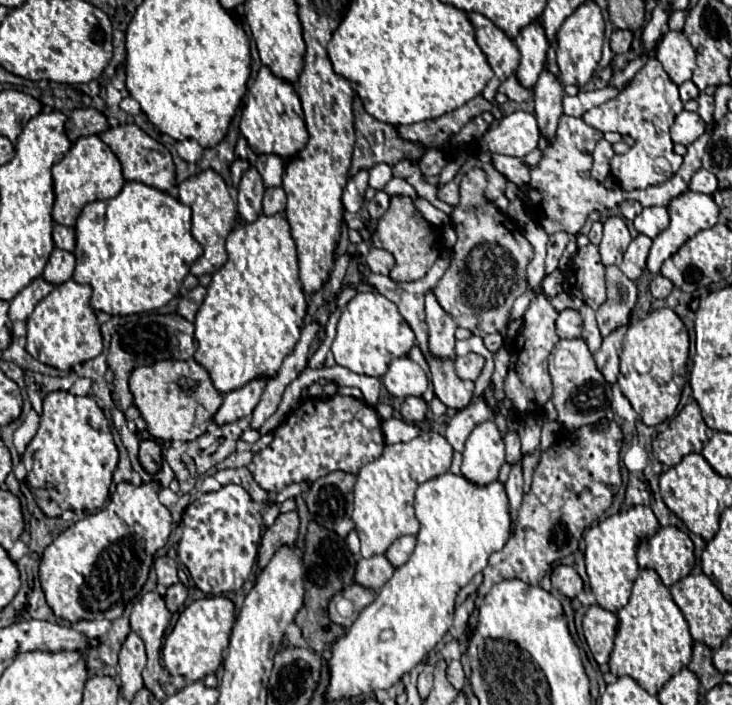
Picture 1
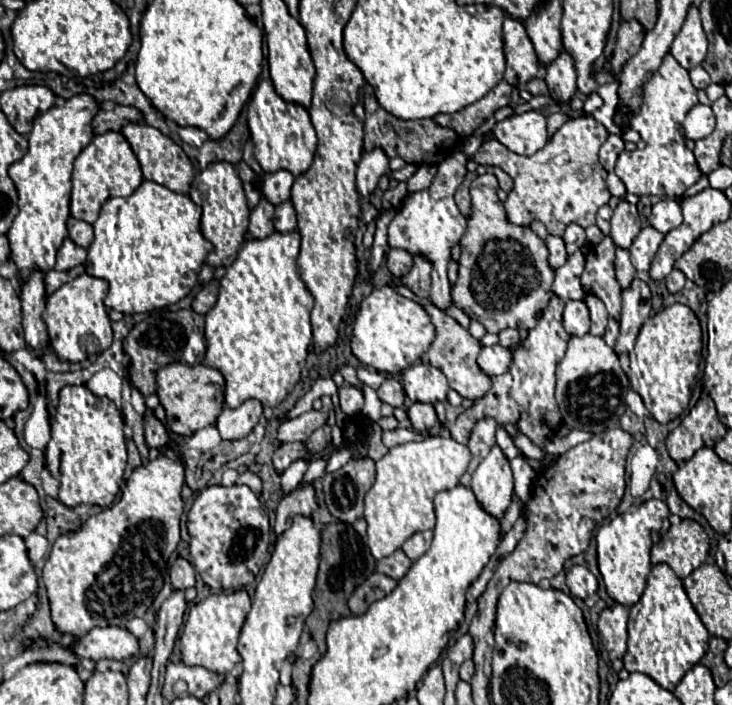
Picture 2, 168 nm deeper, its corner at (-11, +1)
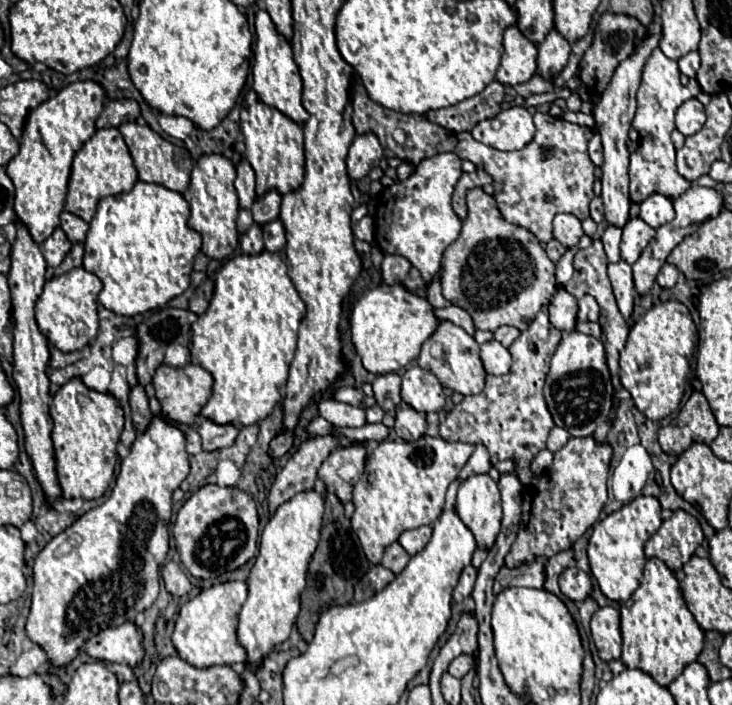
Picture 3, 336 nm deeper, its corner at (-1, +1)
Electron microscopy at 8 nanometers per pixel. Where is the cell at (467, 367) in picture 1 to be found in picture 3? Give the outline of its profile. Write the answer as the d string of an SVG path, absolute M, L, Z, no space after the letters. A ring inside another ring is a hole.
M490 340L490 342L482 344L480 358L482 358L488 374L500 376L500 374L506 374L512 366L512 358L510 358L508 348L504 348L498 340Z

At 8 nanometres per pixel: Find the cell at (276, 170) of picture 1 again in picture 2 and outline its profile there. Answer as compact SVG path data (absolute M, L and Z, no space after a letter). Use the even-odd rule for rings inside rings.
M276 170L264 174L264 184L262 184L262 194L276 206L280 202L290 200L290 188L292 188L294 176L288 170Z

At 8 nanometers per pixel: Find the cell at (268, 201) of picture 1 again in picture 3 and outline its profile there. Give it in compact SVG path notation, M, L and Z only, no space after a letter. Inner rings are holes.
M274 220L274 222L266 224L262 230L264 230L264 250L268 250L268 252L282 252L284 246L286 246L282 222Z

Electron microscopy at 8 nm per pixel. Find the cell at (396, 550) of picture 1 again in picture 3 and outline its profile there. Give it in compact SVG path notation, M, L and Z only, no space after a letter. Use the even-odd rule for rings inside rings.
M420 526L420 528L414 528L414 530L406 530L402 536L400 536L400 544L402 544L402 548L408 552L408 554L416 554L416 552L420 552L426 544L428 544L428 540L430 540L430 536L432 536L432 526Z

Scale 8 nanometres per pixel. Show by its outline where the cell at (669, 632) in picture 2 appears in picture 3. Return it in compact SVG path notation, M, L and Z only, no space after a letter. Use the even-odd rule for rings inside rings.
M650 558L638 590L620 608L622 614L622 662L650 674L660 686L668 686L694 662L704 646L704 630L688 610L674 572L658 558Z

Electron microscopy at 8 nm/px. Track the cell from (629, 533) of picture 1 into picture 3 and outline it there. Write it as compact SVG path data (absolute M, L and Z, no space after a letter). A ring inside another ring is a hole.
M638 496L632 502L624 504L622 510L616 510L594 524L594 532L588 542L588 558L592 574L598 580L604 596L610 600L626 602L634 594L634 590L640 586L646 564L644 544L660 528L660 524L660 502L654 496Z

